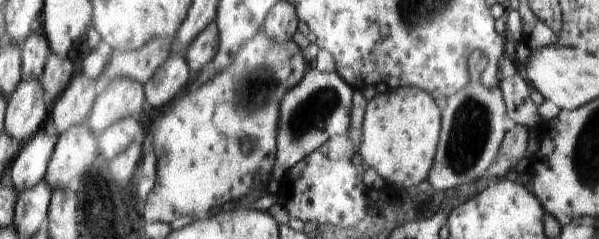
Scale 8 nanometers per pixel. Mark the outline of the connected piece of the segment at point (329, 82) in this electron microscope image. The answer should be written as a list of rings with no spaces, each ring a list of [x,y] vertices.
[[[310,68],[301,83],[290,89],[280,101],[278,159],[274,164],[272,180],[283,180],[289,169],[314,153],[314,149],[318,149],[330,137],[348,131],[350,101],[352,87],[346,85],[336,72],[324,73],[318,68]]]

